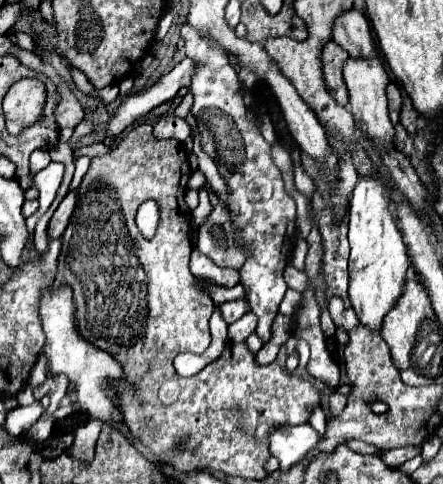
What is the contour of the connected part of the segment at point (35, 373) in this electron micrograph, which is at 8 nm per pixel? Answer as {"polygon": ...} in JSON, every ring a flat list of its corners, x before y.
{"polygon":[[40,356,40,358,38,358,38,362,36,362,36,366,34,366,34,368,32,368,32,372,30,372,30,384,32,384,32,386,38,386,38,384,42,384,46,378,48,378,46,358,44,358,44,356]]}

